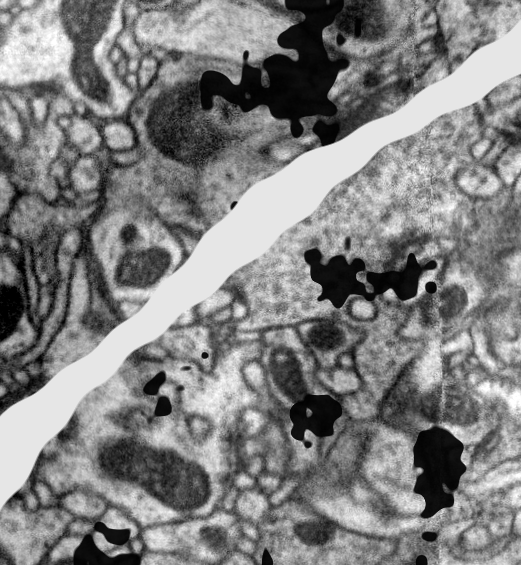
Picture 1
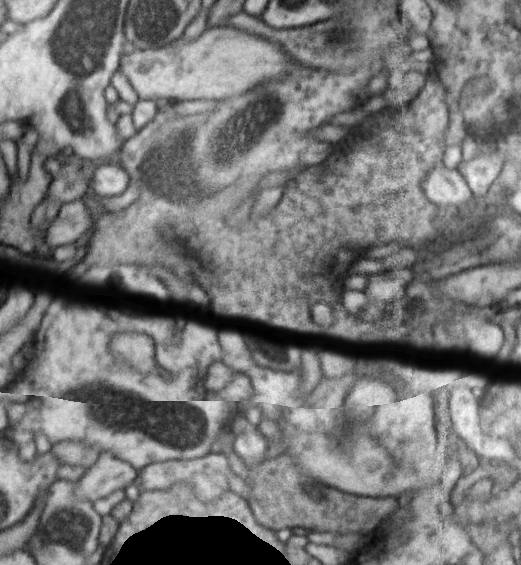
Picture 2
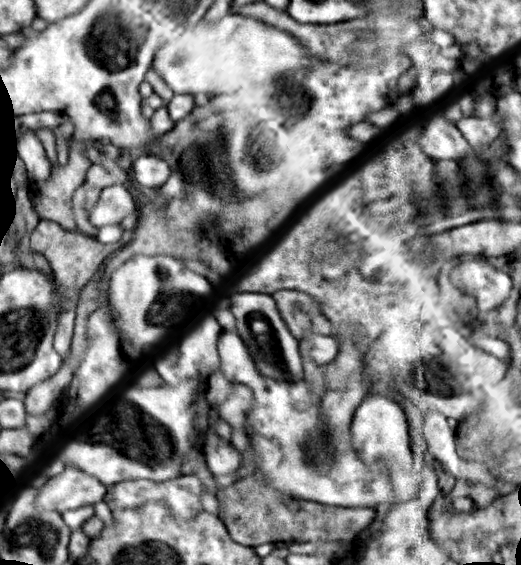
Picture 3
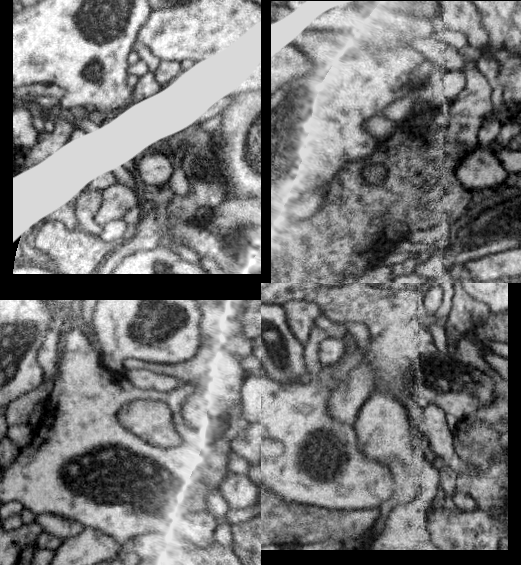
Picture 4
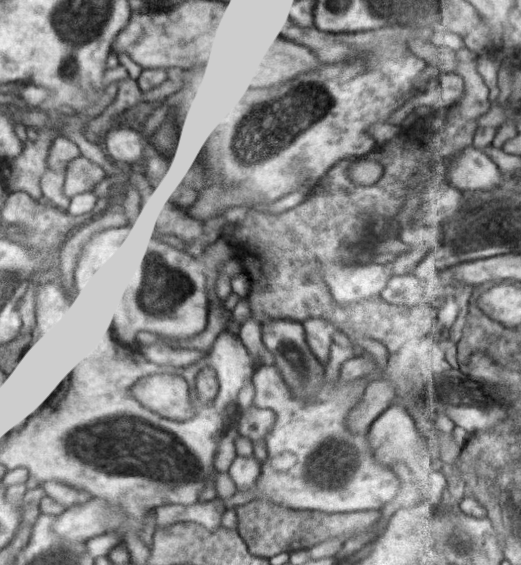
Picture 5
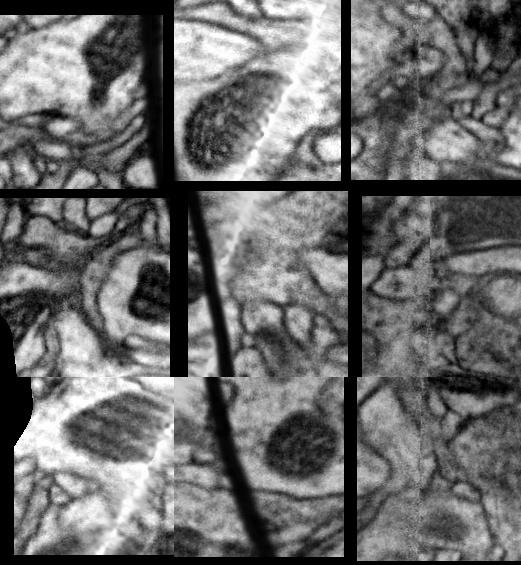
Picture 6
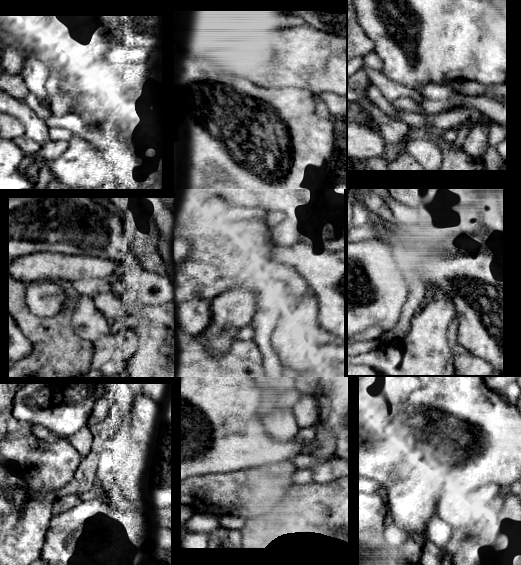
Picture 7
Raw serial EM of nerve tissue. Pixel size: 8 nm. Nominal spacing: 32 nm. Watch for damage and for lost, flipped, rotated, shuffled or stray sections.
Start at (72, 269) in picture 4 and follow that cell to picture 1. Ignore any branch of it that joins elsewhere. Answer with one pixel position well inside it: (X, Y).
(33, 215)

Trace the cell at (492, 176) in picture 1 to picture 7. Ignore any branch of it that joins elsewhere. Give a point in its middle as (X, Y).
(80, 167)

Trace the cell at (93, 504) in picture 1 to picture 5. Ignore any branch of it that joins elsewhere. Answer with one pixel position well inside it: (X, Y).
(68, 496)

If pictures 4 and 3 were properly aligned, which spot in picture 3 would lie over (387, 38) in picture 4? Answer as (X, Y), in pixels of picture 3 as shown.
(378, 45)

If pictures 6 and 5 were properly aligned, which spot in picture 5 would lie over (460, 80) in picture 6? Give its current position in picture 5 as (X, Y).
(483, 108)

